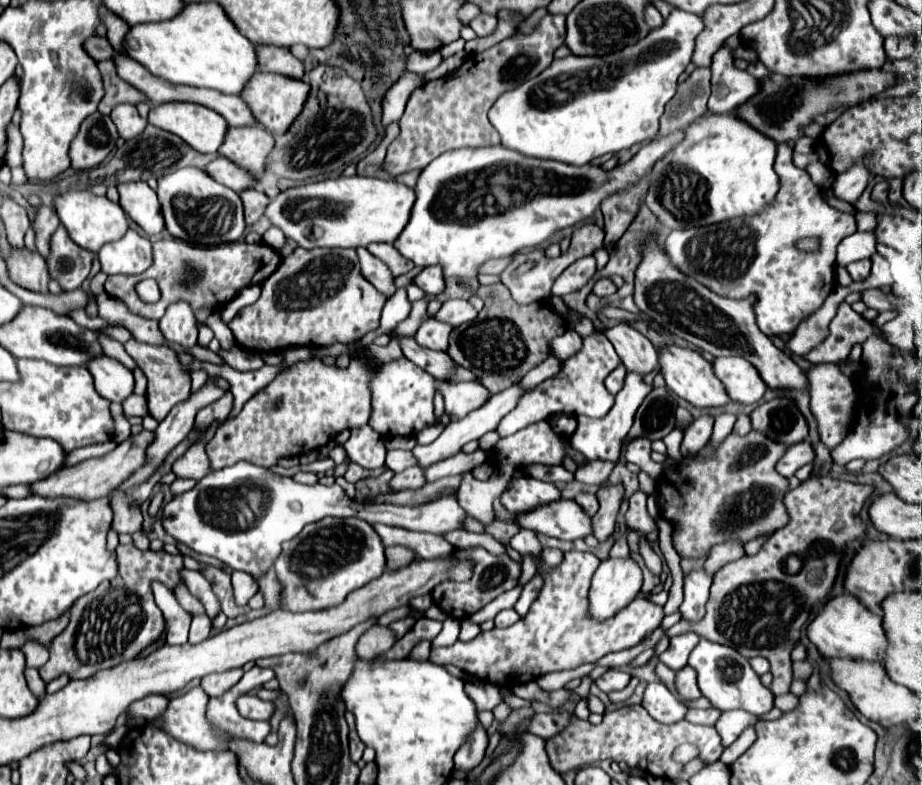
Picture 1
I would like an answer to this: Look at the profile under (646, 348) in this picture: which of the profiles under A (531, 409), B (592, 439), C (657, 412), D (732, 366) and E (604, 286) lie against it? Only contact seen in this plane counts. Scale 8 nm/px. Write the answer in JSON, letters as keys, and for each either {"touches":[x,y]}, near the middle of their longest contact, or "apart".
{"A":{"touches":[613,346]},"B":{"touches":[636,371]},"C":"apart","D":"apart","E":"apart"}

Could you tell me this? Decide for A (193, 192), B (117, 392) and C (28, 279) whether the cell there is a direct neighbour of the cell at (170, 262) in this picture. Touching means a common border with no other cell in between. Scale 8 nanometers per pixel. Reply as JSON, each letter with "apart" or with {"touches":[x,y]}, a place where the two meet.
{"A":{"touches":[203,246]},"B":"apart","C":"apart"}

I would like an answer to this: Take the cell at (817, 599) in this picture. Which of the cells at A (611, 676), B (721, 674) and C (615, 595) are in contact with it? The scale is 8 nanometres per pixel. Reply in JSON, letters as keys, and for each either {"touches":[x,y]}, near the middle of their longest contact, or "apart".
{"A":{"touches":[618,666]},"B":{"touches":[726,645]},"C":"apart"}

